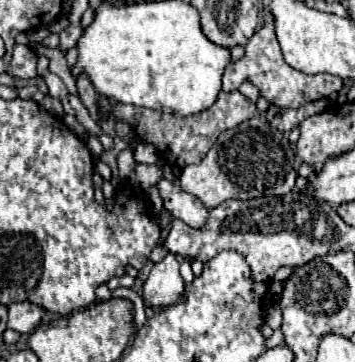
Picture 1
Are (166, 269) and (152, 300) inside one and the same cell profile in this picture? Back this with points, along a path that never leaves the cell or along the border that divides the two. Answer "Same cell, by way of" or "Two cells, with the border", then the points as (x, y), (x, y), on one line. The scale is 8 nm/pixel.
Same cell, by way of (166, 286)

